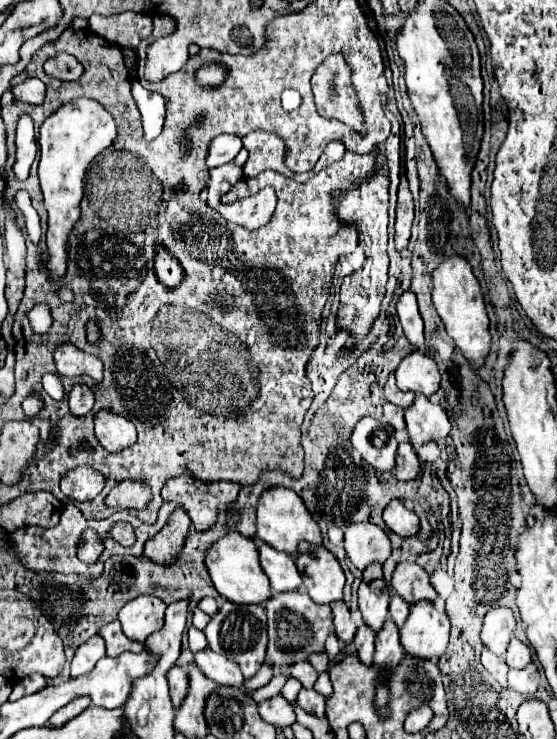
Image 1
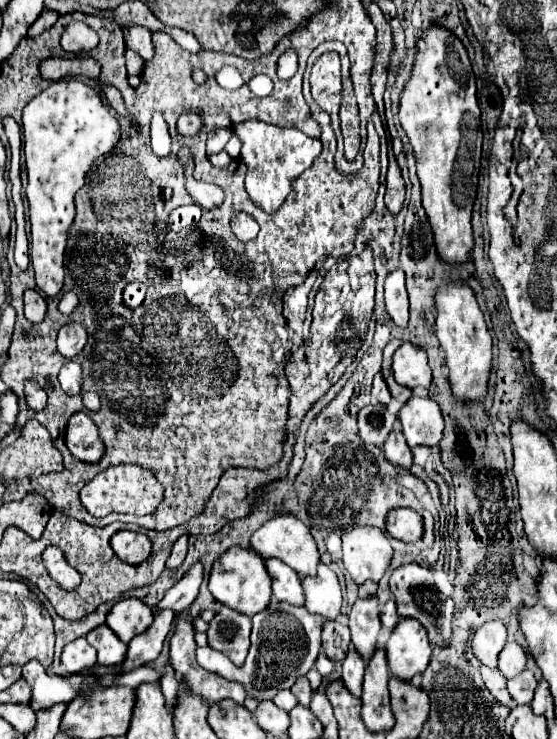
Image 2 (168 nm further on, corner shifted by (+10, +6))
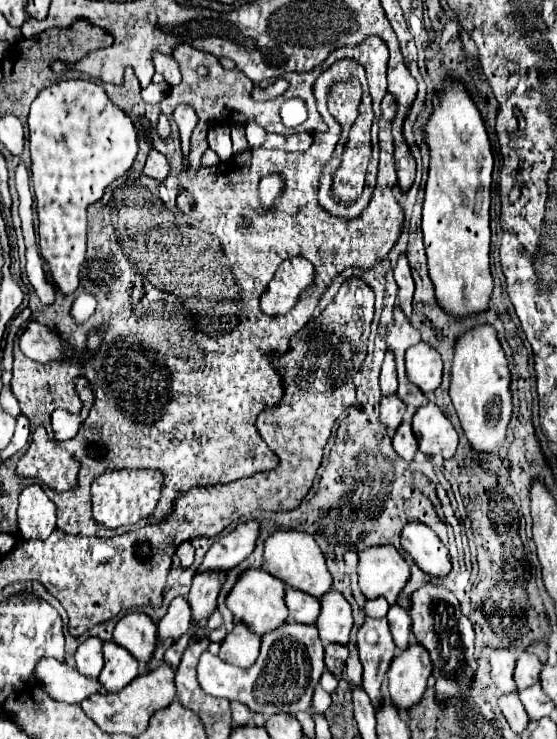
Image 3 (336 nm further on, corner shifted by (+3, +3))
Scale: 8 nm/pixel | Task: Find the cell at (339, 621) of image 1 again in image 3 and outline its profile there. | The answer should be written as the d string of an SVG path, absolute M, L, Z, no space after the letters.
M329 644L325 648L325 664L329 668L329 672L333 672L335 676L341 678L341 672L345 668L345 660L349 656L349 648L343 644Z

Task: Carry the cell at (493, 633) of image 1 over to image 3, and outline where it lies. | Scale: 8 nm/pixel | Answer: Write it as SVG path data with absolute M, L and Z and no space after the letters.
M493 648L491 656L489 656L489 666L491 666L491 678L495 682L495 686L499 688L499 692L509 694L515 690L515 682L513 682L513 668L515 668L515 660L513 660L513 650L511 648Z

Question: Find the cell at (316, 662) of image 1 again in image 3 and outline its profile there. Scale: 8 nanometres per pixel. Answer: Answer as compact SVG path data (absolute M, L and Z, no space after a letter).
M321 686L315 688L315 694L313 694L313 706L317 708L317 712L323 714L323 712L329 708L329 704L331 704L331 694L325 692Z

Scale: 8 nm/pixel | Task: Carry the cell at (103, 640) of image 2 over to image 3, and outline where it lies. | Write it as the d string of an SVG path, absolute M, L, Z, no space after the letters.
M105 640L103 642L103 656L105 656L105 666L99 674L99 680L101 680L105 692L119 692L137 676L139 660L135 660L119 644Z

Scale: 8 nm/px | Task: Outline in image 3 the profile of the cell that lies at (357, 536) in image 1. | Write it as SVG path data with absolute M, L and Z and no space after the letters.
M369 546L357 552L357 576L361 592L367 598L385 596L389 604L395 604L399 592L409 578L409 566L395 546Z

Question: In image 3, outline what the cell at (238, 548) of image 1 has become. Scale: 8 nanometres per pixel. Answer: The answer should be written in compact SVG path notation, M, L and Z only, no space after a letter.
M247 568L237 578L231 592L227 594L225 604L233 612L235 620L247 624L249 630L253 630L255 634L261 636L265 632L271 632L277 626L281 626L287 620L287 606L283 602L283 594L285 594L285 584L279 578L271 576L263 568Z

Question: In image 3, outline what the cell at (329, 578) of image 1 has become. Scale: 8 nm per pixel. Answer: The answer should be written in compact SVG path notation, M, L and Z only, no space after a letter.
M329 588L329 592L325 592L319 598L319 602L321 602L321 614L315 624L319 630L319 638L323 642L347 644L353 626L351 604L345 600L341 592L335 592L335 588Z

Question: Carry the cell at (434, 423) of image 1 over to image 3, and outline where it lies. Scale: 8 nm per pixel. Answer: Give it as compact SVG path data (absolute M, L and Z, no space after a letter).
M435 402L421 406L413 416L413 432L423 454L451 458L457 448L457 432Z

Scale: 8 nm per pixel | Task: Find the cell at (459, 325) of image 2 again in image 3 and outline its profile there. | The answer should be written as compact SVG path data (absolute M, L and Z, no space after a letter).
M479 324L459 336L455 342L455 356L451 364L449 396L461 420L461 428L475 450L495 452L505 440L505 430L513 412L509 392L507 358L491 324Z

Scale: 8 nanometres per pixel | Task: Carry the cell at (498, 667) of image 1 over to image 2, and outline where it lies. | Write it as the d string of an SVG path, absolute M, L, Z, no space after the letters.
M482 665L482 679L484 679L488 691L492 693L492 697L494 697L498 703L502 703L504 707L510 707L510 709L514 707L512 697L510 697L508 689L506 689L506 677L504 677L498 669L488 669L488 667Z

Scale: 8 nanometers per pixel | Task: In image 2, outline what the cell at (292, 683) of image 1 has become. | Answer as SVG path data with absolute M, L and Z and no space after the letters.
M284 691L284 693L276 695L274 703L276 703L280 709L284 709L284 711L292 711L292 707L298 705L298 699L292 695L292 691Z

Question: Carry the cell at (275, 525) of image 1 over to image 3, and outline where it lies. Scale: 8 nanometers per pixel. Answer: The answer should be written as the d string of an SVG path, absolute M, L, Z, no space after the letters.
M277 530L265 540L265 570L279 580L283 580L287 586L299 588L311 596L321 596L331 586L331 574L325 566L325 556L321 548L315 544L315 540L299 530Z

